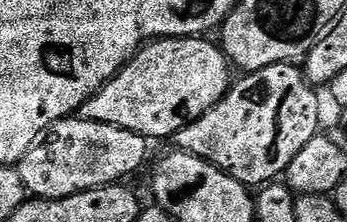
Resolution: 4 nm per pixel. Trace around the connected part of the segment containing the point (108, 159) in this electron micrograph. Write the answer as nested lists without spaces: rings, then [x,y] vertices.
[[[74,115],[58,121],[16,166],[26,194],[43,201],[58,201],[88,189],[124,182],[145,161],[146,138],[135,131],[82,119]]]

